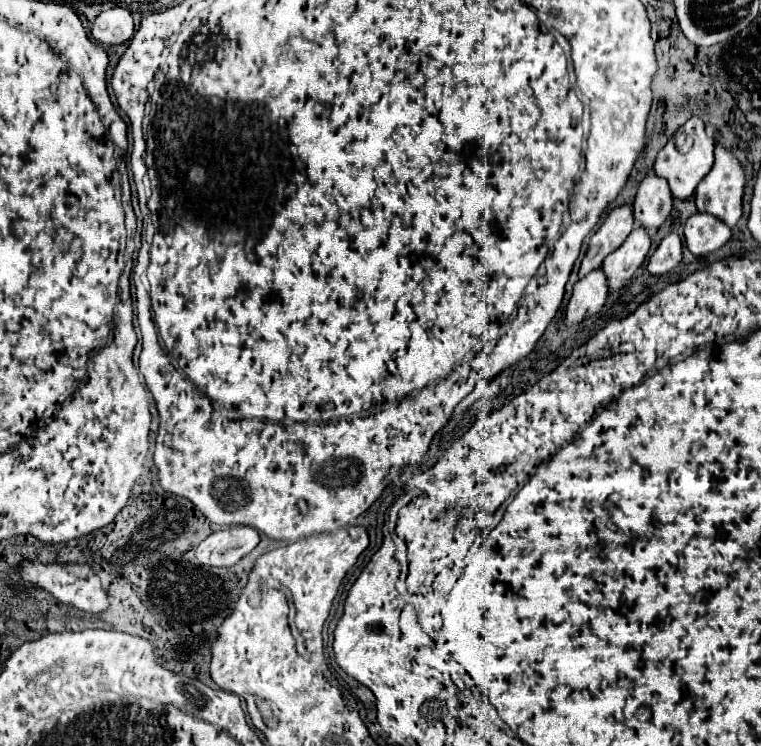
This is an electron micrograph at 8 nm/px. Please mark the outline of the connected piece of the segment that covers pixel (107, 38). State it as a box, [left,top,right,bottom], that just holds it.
[91,7,135,47]

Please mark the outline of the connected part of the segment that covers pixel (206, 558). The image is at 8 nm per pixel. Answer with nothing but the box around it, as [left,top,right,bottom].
[195,527,259,567]

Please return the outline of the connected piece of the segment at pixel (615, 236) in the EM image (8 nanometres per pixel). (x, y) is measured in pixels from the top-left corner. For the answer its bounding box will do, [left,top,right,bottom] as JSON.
[579,205,633,279]

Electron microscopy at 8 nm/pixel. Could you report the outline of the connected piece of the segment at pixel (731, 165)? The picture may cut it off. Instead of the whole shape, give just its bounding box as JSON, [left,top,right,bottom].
[697,147,745,227]

